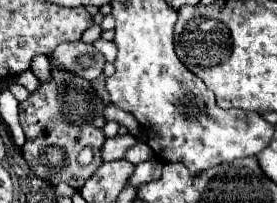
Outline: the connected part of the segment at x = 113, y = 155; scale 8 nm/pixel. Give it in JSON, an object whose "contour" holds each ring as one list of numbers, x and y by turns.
{"contour":[[125,134,125,136,115,136,115,138,109,138,105,144,103,144,103,160,121,160,125,156,125,152,137,144,137,138,131,136,131,134]]}

